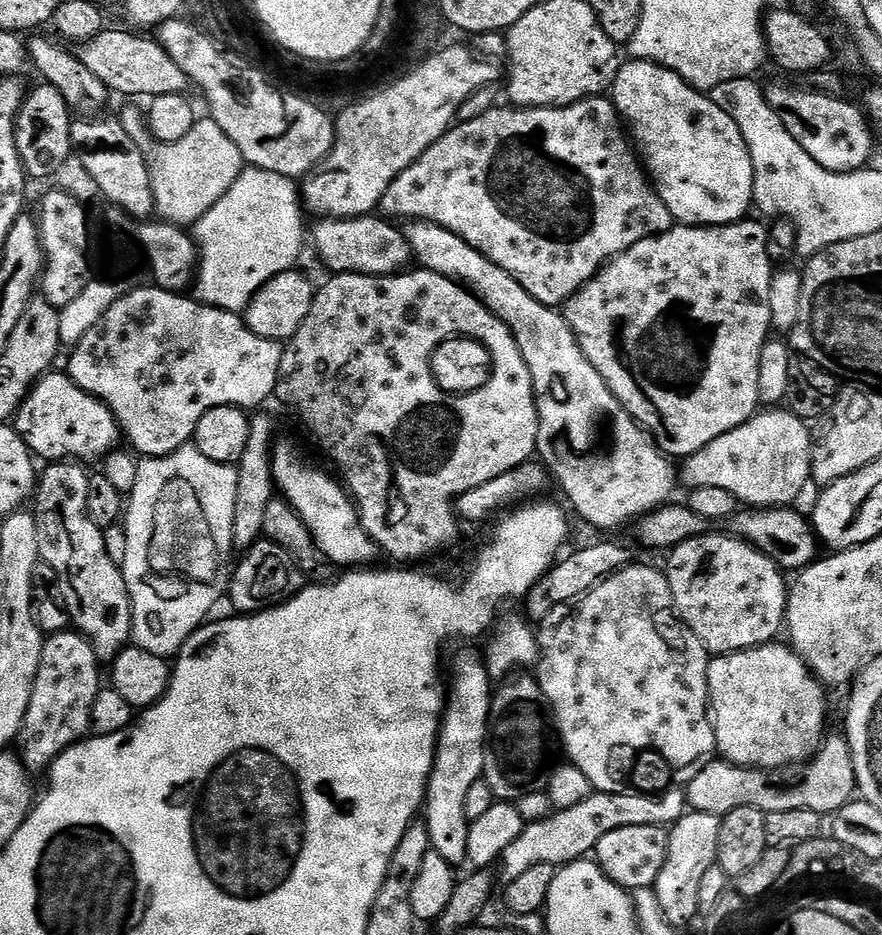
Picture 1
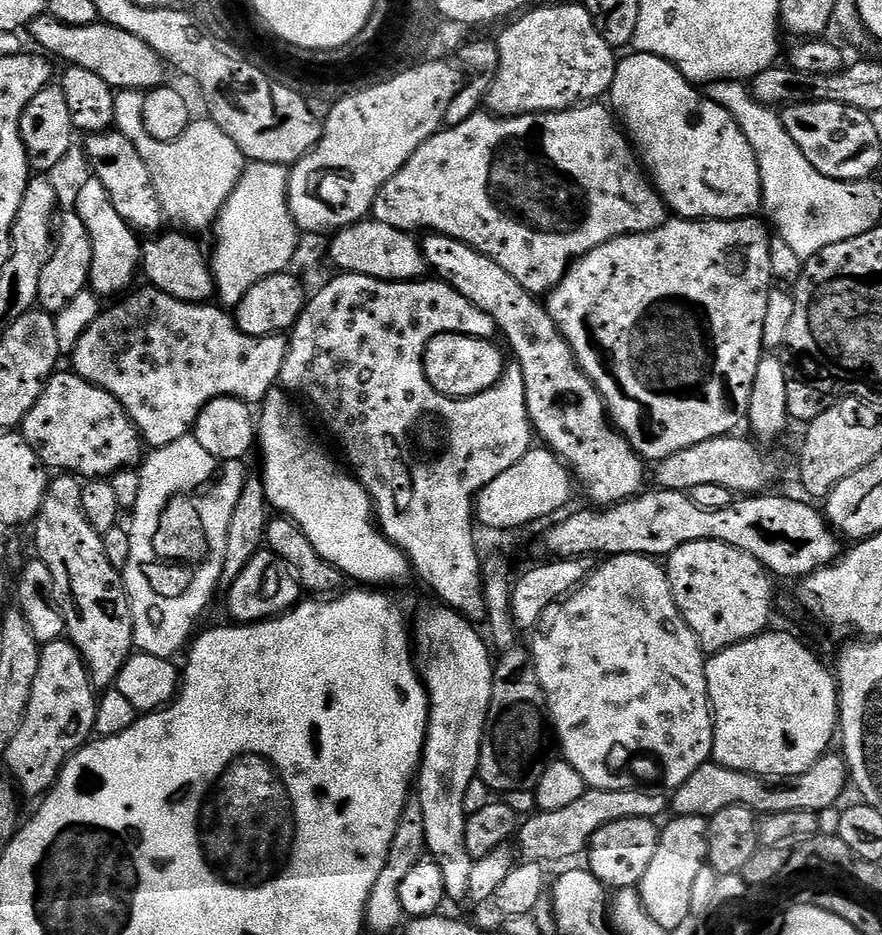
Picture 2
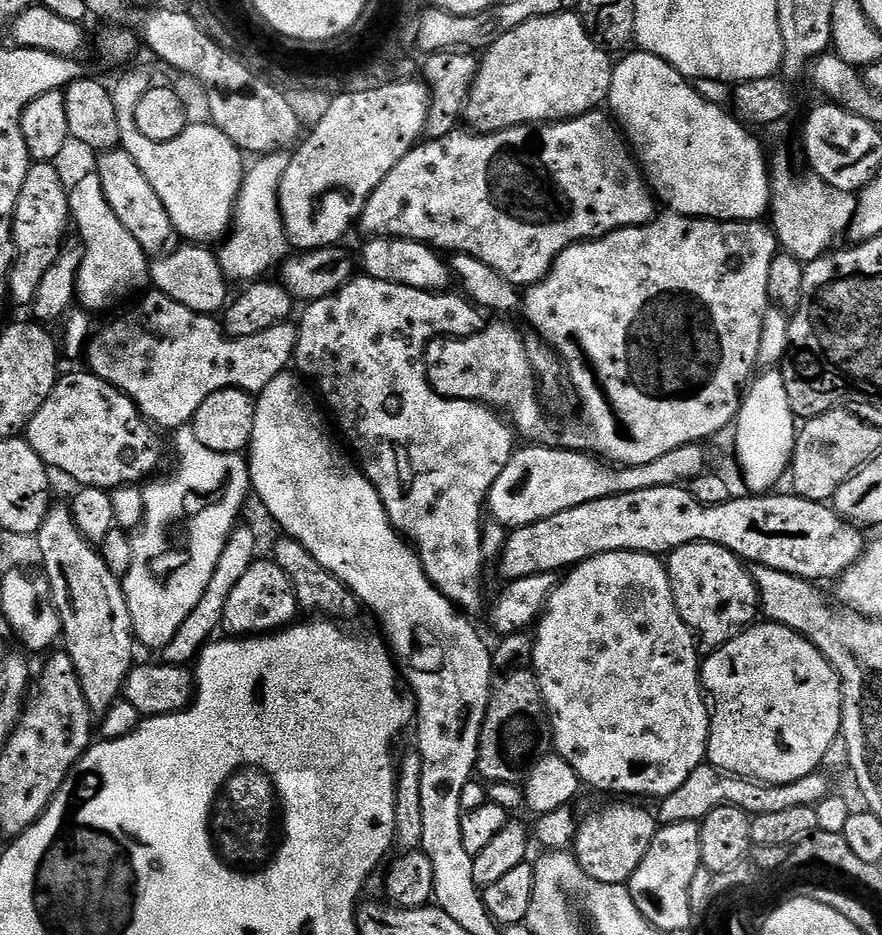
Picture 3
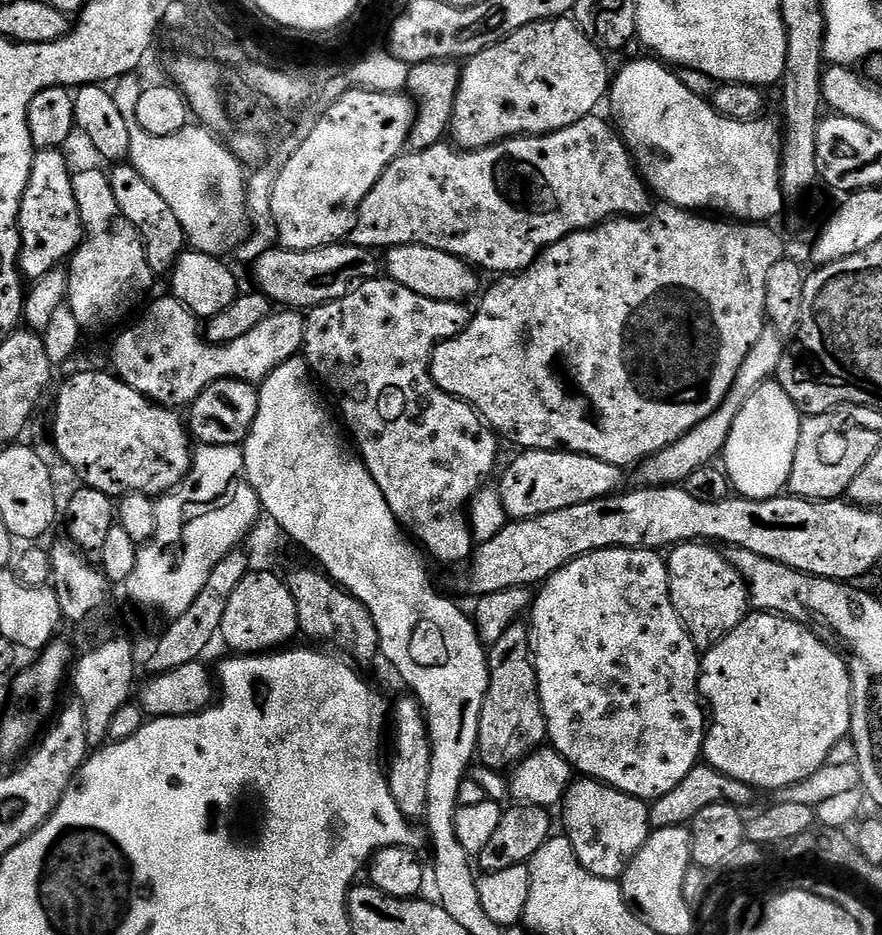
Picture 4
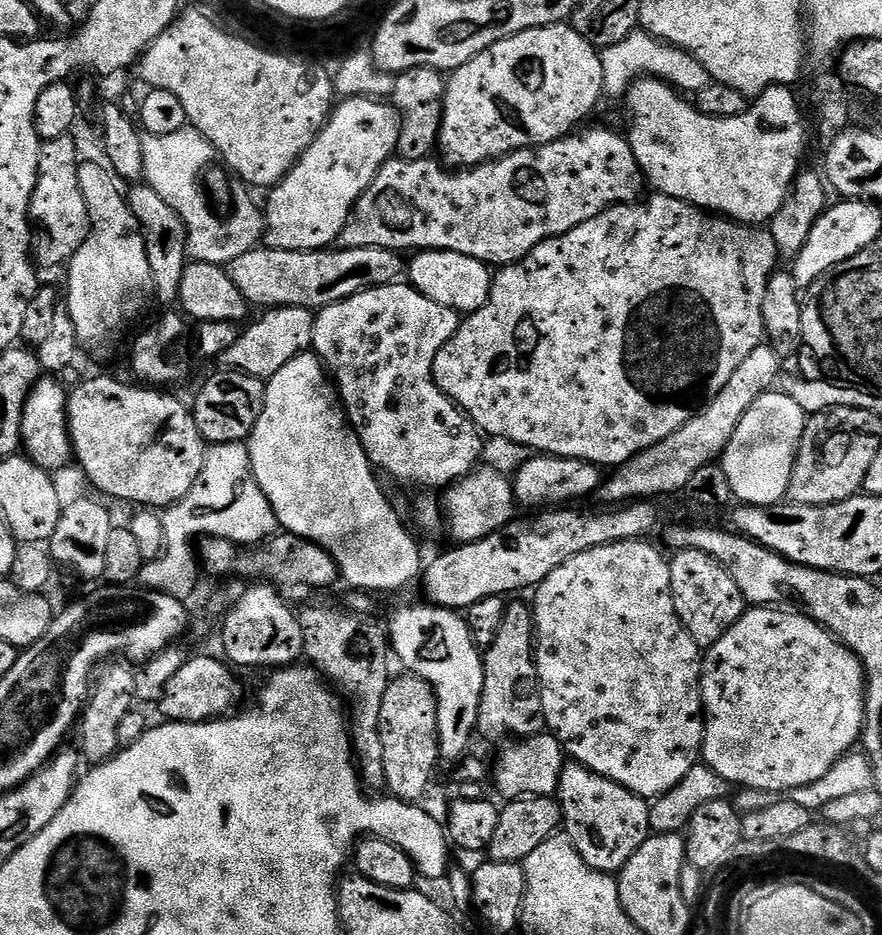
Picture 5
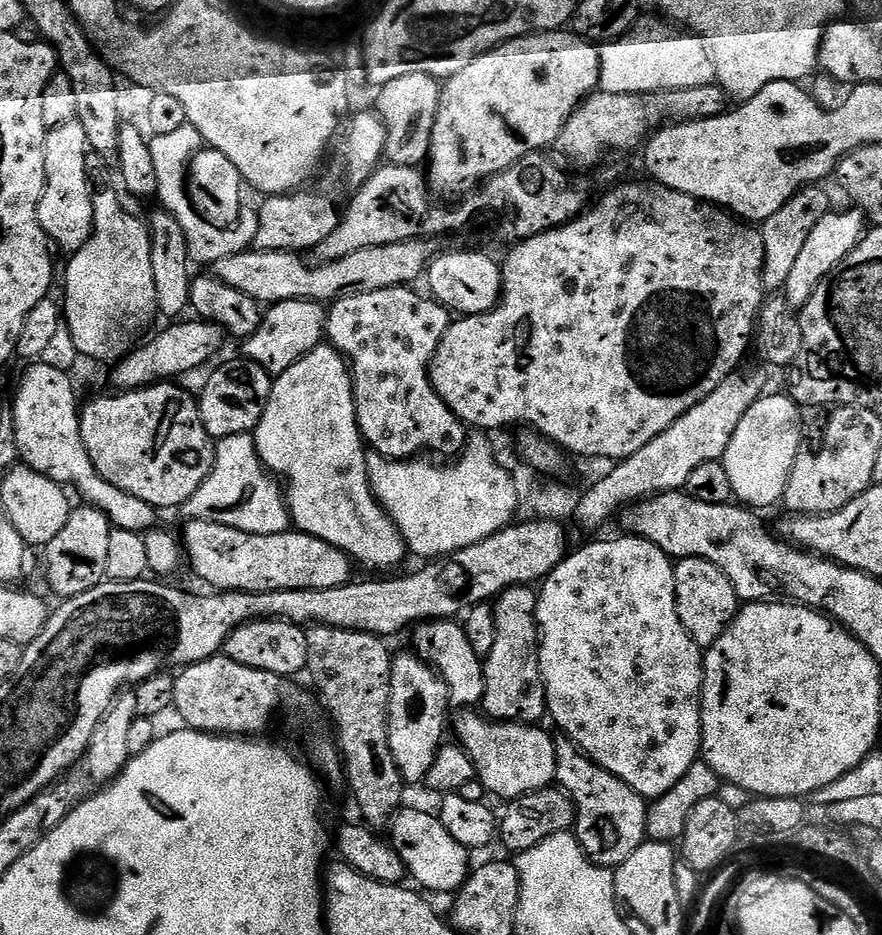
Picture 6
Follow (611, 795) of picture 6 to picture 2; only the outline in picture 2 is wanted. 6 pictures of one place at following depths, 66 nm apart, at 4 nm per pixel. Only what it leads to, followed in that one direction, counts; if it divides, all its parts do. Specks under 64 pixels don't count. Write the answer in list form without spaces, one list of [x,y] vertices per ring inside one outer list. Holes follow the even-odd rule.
[[[626,818],[602,826],[602,830],[594,834],[586,849],[588,871],[594,873],[609,890],[636,888],[642,874],[646,874],[647,868],[650,867],[654,850],[658,850],[661,831],[661,825],[656,820],[646,818]]]

